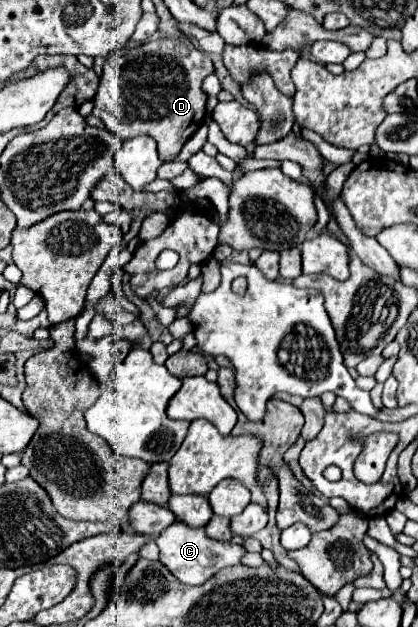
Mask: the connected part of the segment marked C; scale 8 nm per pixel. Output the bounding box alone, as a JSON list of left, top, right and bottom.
[155,521,245,585]

